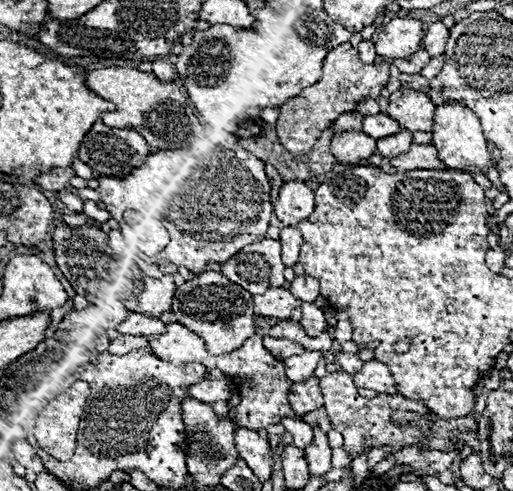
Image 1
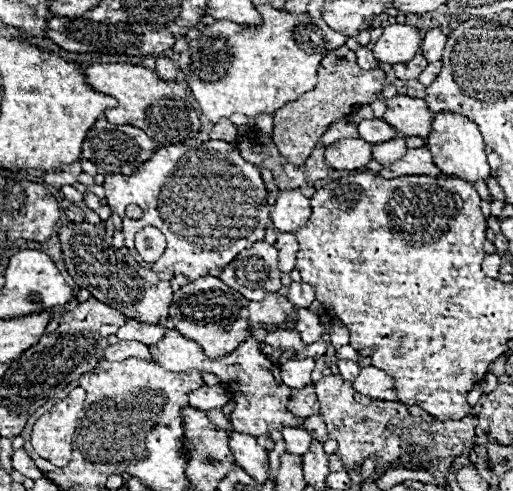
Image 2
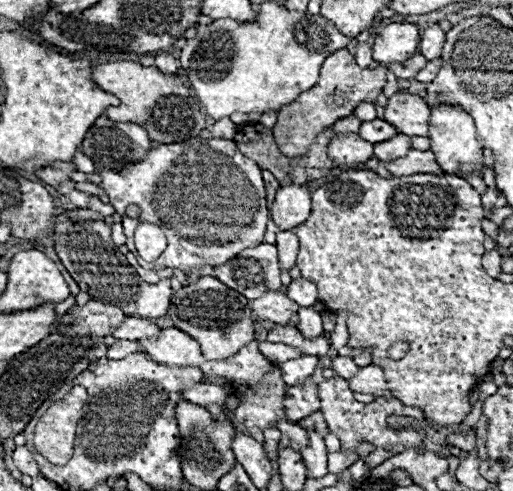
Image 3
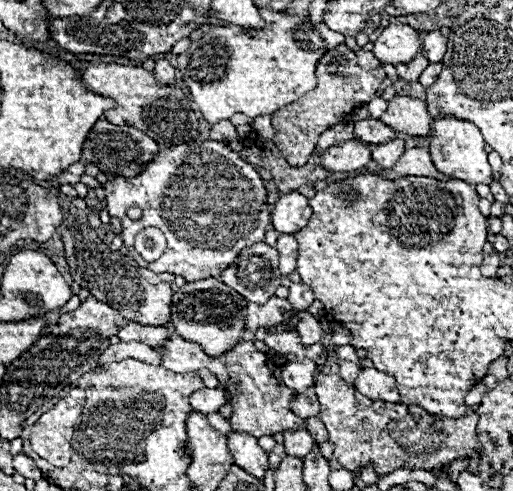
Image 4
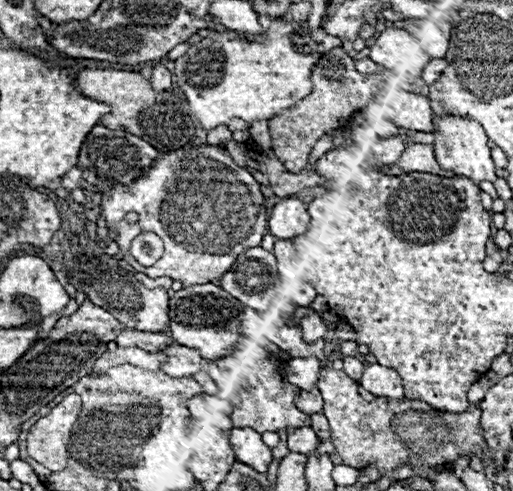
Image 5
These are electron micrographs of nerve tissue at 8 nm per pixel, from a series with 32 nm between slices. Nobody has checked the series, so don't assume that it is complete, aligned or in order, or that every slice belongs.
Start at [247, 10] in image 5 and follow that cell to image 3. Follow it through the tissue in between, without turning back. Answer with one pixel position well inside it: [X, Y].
[220, 5]

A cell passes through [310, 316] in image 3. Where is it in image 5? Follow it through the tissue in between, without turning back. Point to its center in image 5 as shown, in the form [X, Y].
[314, 329]

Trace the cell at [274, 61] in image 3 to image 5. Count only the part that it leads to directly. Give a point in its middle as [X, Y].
[225, 78]

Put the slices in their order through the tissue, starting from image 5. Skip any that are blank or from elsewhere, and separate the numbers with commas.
5, 4, 2, 1, 3

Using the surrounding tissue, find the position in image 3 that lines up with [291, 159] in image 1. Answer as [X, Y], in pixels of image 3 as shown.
[288, 164]

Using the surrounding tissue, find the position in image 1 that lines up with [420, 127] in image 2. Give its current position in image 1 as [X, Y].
[423, 122]

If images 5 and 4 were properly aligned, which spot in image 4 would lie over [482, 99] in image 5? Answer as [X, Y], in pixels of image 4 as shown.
[479, 103]

